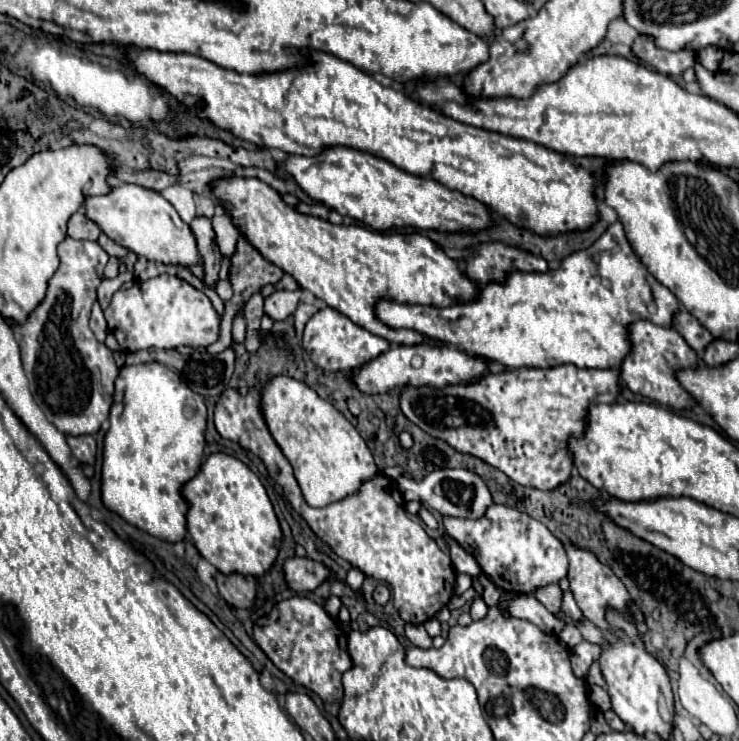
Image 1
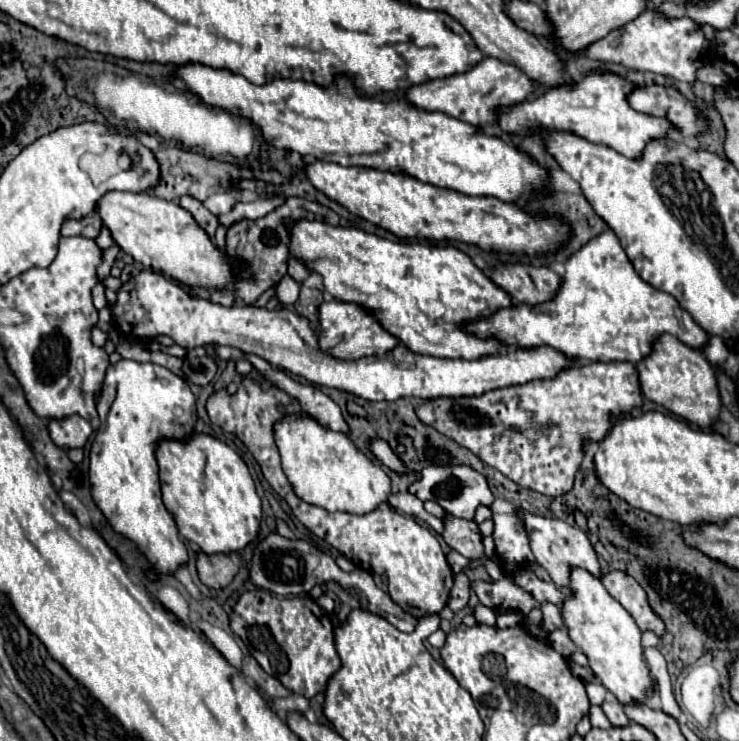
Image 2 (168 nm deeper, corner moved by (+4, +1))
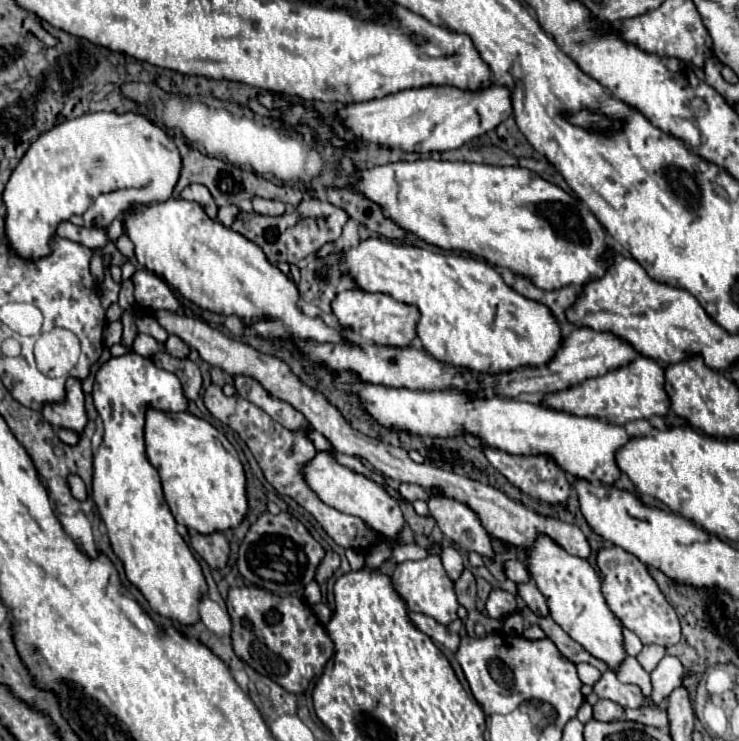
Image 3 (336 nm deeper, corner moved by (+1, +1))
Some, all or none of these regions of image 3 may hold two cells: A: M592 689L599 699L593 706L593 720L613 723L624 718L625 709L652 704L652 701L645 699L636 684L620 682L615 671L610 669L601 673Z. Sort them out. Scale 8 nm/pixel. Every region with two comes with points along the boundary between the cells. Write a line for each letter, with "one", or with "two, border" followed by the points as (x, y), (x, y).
A: two, border (599, 699), (606, 698), (616, 701), (625, 708)

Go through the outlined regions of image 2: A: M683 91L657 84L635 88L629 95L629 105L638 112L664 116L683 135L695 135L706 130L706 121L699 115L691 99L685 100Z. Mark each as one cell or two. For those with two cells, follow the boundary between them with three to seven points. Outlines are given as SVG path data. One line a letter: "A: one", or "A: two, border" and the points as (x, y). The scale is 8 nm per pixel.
A: one

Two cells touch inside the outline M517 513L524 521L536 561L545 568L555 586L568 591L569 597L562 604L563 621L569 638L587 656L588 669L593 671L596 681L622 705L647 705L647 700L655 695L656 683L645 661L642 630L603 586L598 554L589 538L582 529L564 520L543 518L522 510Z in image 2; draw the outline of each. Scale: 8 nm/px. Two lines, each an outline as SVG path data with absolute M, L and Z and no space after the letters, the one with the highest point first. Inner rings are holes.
M518 510L517 513L524 521L528 538L530 538L532 554L535 554L538 564L548 572L555 586L569 591L571 571L575 568L586 570L595 578L601 579L602 574L598 554L582 529L577 529L577 527L571 526L564 520L557 518L543 518L522 510Z
M575 568L571 571L571 583L568 591L569 597L562 604L563 621L565 621L569 638L575 643L589 661L588 669L593 671L596 681L605 686L609 696L615 697L622 705L643 703L655 695L656 683L652 678L649 667L644 656L644 645L642 645L642 630L636 626L631 614L612 598L607 592L600 579L595 578L586 570Z

